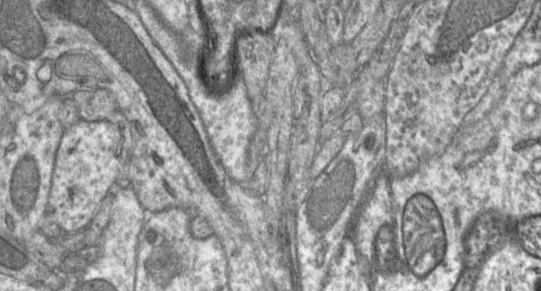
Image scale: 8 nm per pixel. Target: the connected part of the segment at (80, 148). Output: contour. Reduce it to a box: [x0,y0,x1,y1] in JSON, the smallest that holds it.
[47,119,120,233]

